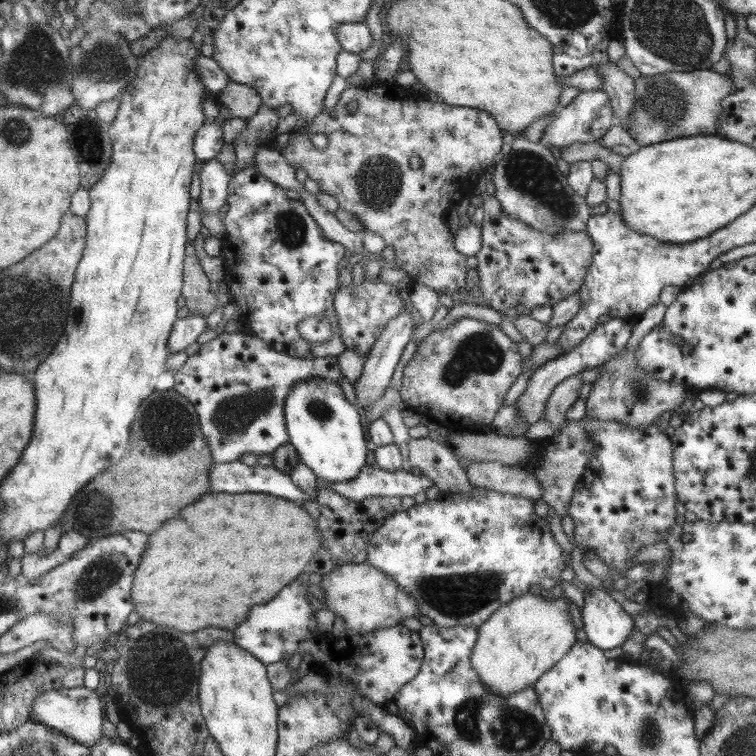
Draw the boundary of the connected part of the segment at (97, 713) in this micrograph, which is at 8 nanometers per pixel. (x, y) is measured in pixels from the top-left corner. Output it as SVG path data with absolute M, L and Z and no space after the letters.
M81 686L48 690L37 695L32 700L31 706L27 722L33 720L37 724L44 724L53 731L70 737L78 744L86 745L89 748L103 738L103 731L101 731L103 710L101 710L101 702L99 702L97 694L91 689Z

